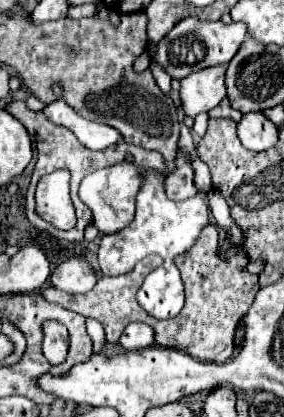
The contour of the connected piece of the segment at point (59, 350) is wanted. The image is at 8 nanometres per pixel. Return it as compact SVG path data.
M56 320L44 322L44 356L52 364L60 364L66 358L68 352L68 330L64 324Z

